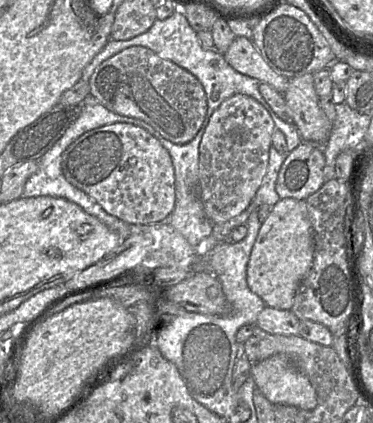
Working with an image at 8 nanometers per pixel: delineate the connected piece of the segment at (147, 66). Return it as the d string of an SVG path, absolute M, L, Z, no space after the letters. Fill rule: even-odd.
M131 46L103 61L89 79L90 99L108 110L150 124L165 139L175 144L190 142L203 125L207 113L207 98L200 81L189 71L168 59L159 57L144 46Z

